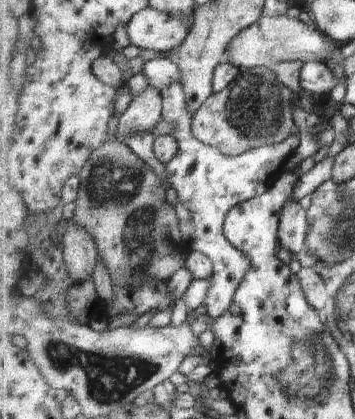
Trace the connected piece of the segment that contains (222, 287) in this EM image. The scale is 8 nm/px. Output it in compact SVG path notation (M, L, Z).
M174 82L162 92L162 96L164 120L175 126L174 136L180 145L179 154L168 165L170 182L179 197L177 213L181 215L181 228L192 251L203 252L214 261L214 284L206 306L209 316L219 319L232 309L237 292L252 268L250 256L233 246L227 236L222 234L225 218L232 208L269 193L287 171L288 161L297 153L302 141L298 135L292 135L283 143L264 145L233 157L222 152L219 147L207 145L195 137L195 116L183 83Z

